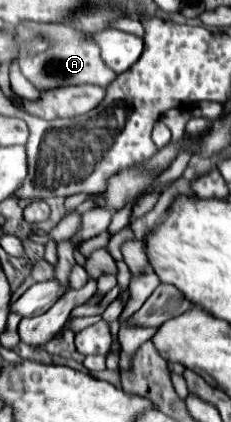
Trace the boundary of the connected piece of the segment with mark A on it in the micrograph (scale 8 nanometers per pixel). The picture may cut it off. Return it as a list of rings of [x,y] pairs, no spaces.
[[[25,23],[17,27],[23,37],[27,33],[31,35],[47,35],[53,39],[53,47],[35,55],[35,57],[23,57],[21,59],[21,73],[39,89],[59,89],[59,87],[71,87],[71,85],[99,85],[109,87],[115,81],[115,73],[107,69],[99,57],[99,49],[87,41],[83,31],[77,31],[71,25],[41,25],[41,23]]]

